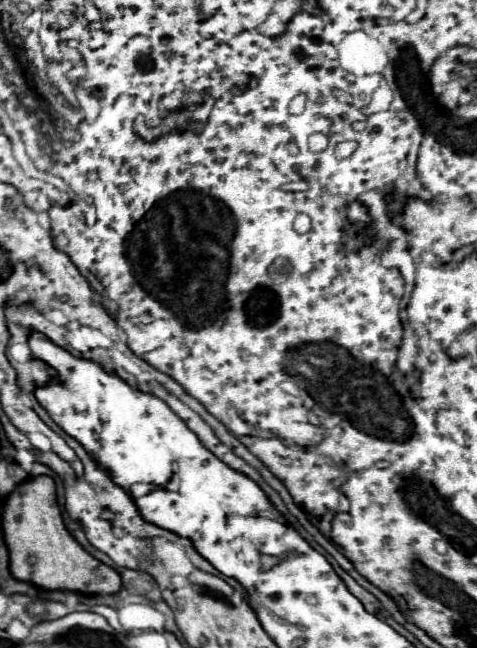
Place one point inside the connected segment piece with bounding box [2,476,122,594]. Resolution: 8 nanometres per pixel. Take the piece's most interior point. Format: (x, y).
(42, 552)

